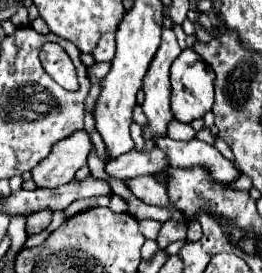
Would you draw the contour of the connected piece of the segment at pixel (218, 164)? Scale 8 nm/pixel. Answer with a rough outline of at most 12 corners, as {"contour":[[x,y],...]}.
{"contour":[[156,139],[172,167],[204,167],[216,183],[240,177],[204,141]]}

